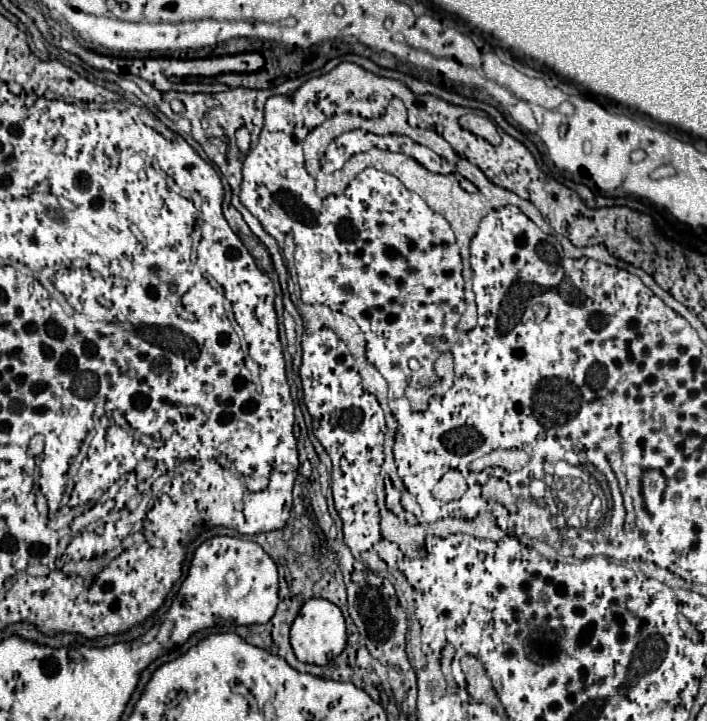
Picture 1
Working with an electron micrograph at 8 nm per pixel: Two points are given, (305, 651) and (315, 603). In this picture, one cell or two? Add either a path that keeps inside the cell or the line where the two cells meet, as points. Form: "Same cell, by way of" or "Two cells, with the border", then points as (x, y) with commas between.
Same cell, by way of (317, 646)

